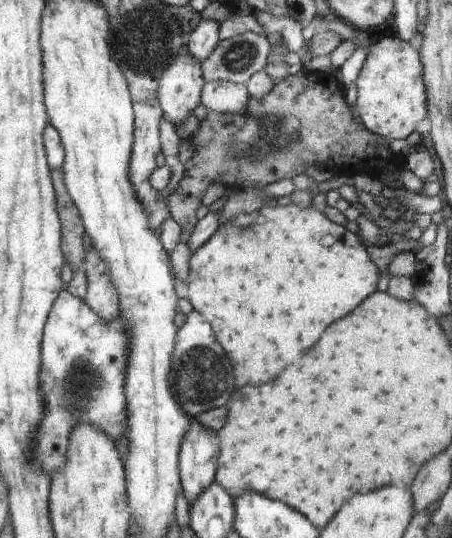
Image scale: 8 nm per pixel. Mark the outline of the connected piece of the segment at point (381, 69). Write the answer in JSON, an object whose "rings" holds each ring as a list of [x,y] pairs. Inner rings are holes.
{"rings":[[[383,37],[372,44],[364,66],[355,80],[358,96],[356,111],[360,121],[375,135],[392,141],[406,139],[420,120],[426,118],[427,85],[422,82],[418,52],[406,40]]]}

